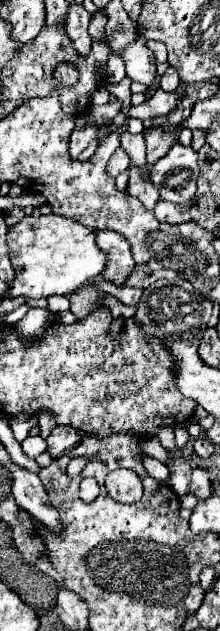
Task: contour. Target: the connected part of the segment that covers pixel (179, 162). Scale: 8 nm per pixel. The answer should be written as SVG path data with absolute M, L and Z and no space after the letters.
M175 143L151 169L151 181L159 189L161 199L171 203L187 203L195 195L197 175L197 153L181 143Z

